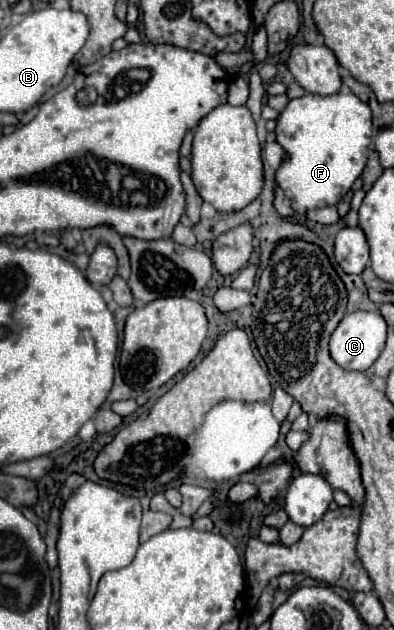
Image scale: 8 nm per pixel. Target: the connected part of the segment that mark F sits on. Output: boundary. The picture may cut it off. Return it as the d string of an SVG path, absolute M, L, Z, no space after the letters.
M352 93L328 97L304 95L290 99L278 117L276 141L288 151L290 159L276 171L276 181L290 199L292 209L306 213L310 209L336 205L364 171L372 139L370 107Z

